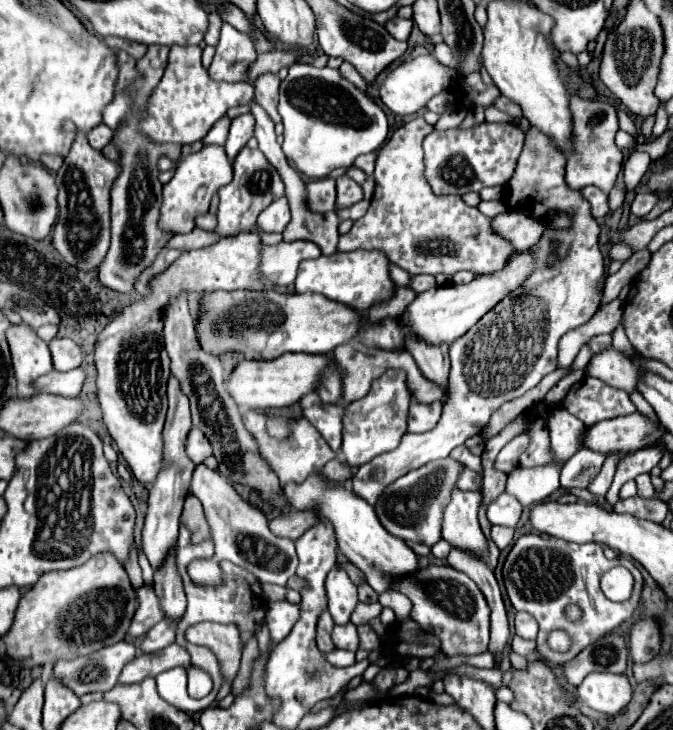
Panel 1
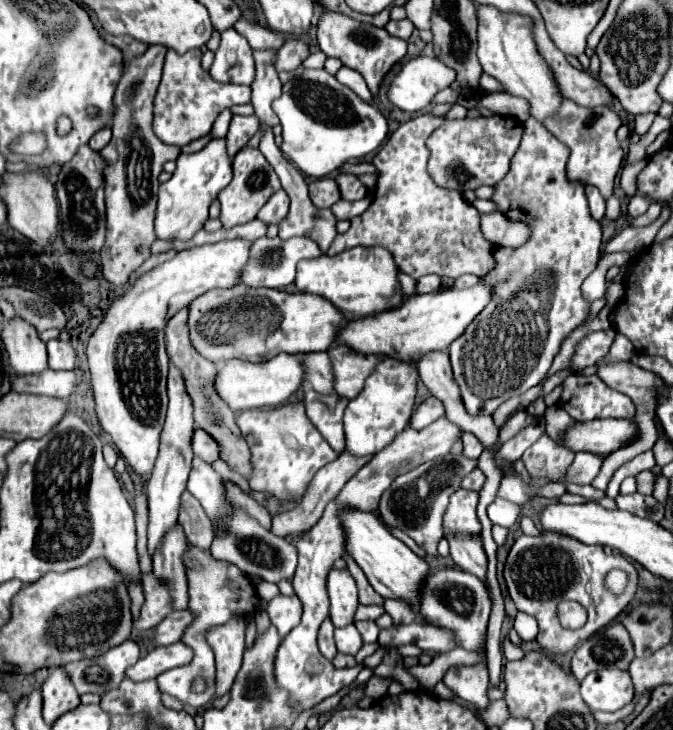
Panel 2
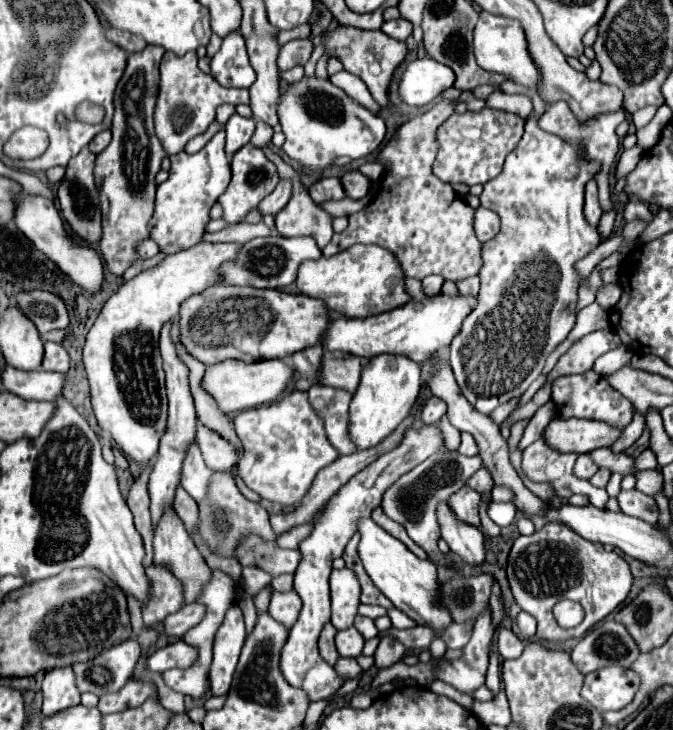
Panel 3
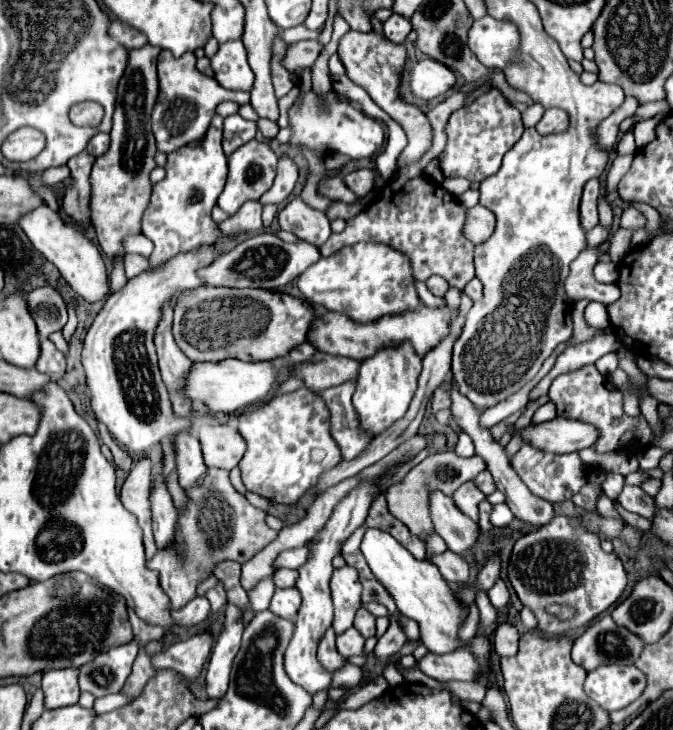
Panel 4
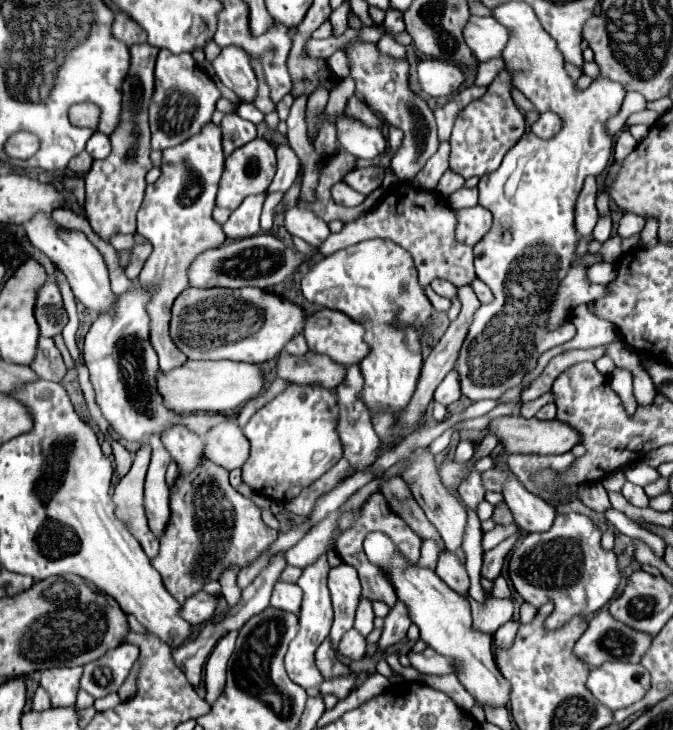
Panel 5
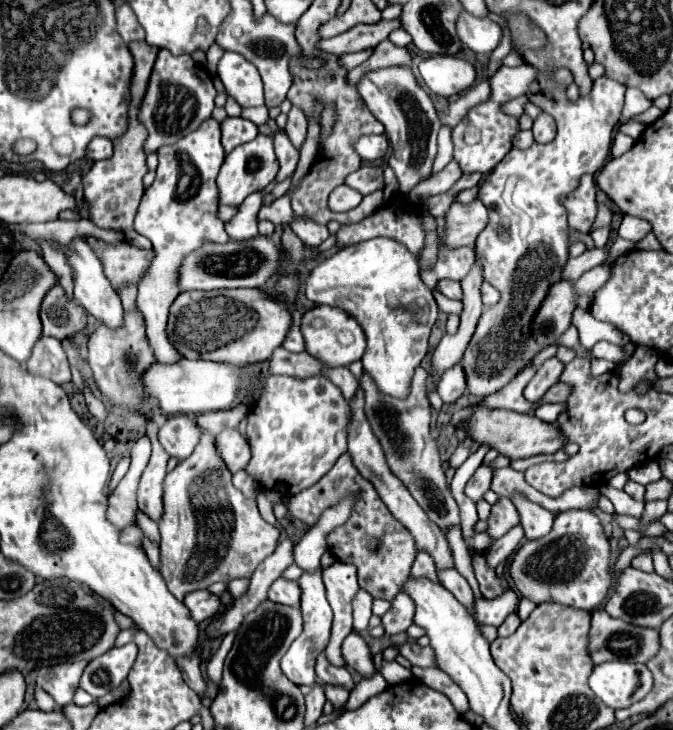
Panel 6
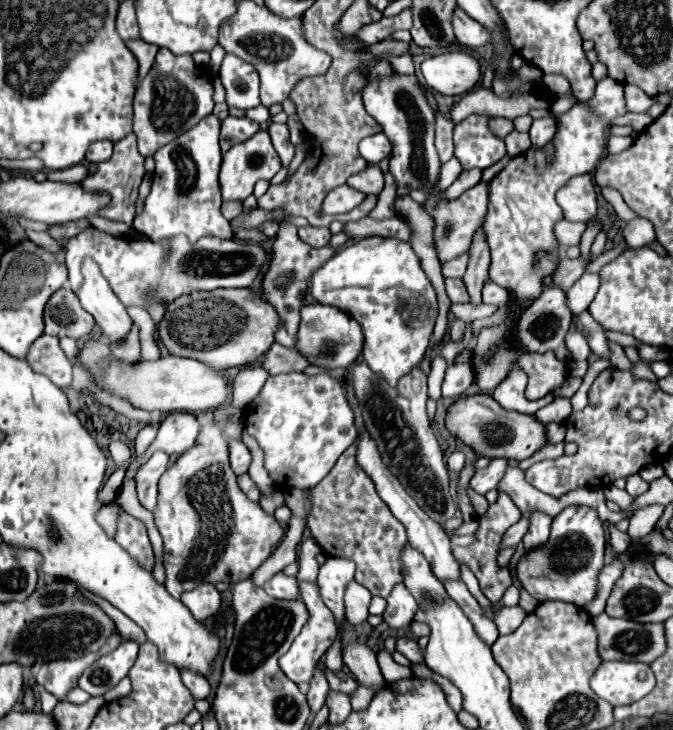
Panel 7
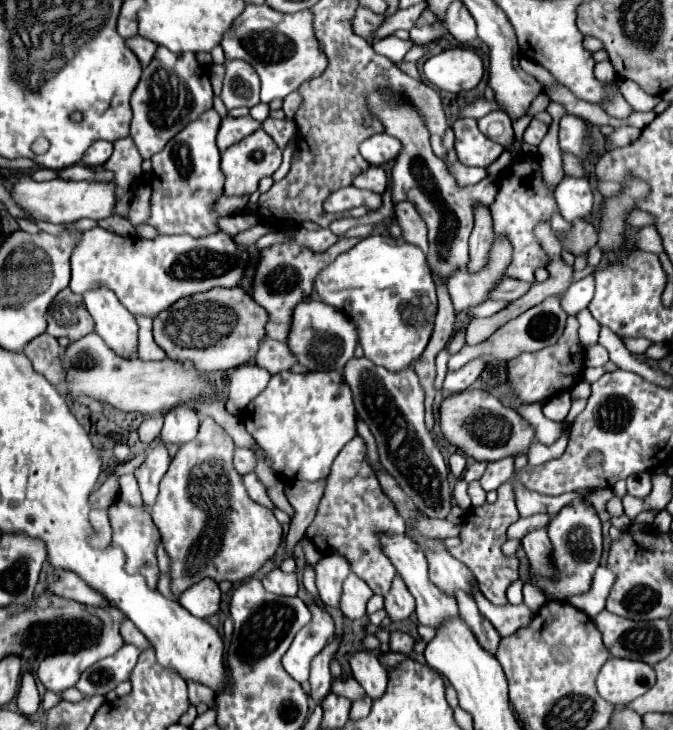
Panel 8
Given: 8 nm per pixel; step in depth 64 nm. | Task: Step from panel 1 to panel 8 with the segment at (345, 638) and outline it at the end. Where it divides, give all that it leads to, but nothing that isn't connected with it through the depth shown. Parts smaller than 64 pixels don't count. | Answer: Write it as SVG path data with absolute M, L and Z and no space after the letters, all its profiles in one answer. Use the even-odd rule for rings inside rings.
M358 650L350 654L350 668L354 678L360 682L360 686L366 690L370 698L380 698L388 684L388 674L374 652Z

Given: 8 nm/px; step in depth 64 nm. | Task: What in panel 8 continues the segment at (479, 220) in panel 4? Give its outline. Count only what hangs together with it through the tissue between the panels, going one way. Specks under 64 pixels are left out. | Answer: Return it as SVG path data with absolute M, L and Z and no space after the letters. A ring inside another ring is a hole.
M376 88L366 98L370 112L384 124L386 134L400 140L402 148L394 158L392 166L392 200L402 202L410 200L424 222L428 224L428 262L430 266L446 280L456 268L466 266L468 262L468 236L474 228L474 206L490 206L496 196L498 178L486 176L474 186L458 188L456 180L448 174L446 164L432 152L428 126L424 124L424 116L420 110L402 94L392 88Z

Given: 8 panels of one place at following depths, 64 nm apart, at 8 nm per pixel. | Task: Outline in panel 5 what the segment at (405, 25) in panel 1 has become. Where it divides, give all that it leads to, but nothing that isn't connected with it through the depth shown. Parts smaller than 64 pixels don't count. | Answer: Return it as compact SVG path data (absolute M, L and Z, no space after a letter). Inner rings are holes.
M386 10L386 20L384 20L384 28L386 28L386 32L388 34L402 34L402 32L406 32L406 28L404 28L404 18L402 18L402 12L398 12L398 10Z

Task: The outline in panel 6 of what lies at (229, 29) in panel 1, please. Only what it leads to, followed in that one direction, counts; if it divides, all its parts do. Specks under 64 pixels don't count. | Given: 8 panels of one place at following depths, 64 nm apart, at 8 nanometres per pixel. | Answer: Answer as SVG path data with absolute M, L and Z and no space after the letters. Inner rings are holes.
M224 52L218 62L218 78L222 80L226 92L234 96L242 108L264 104L262 78L256 66L238 52Z

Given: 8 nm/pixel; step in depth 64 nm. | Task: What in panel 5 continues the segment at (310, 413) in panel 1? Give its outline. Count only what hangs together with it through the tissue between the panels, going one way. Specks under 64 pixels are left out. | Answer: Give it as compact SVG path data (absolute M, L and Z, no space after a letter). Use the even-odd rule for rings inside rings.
M350 366L348 368L348 376L346 380L334 390L336 400L338 400L338 434L344 446L344 458L358 470L366 470L370 464L376 462L378 458L378 448L380 448L380 438L374 432L374 426L370 422L370 414L366 410L366 406L358 400L358 392L362 390L362 374L358 366Z

